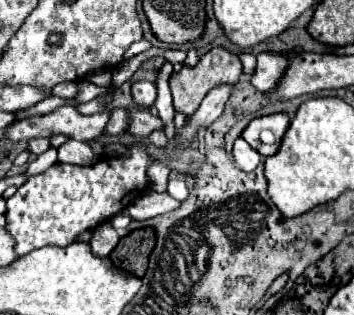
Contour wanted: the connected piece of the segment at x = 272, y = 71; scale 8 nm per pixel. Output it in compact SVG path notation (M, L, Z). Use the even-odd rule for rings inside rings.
M267 52L259 54L257 56L257 68L251 74L251 84L263 94L271 92L277 86L279 78L283 76L287 62L289 60L283 58L283 56L273 56L273 54L267 54Z

